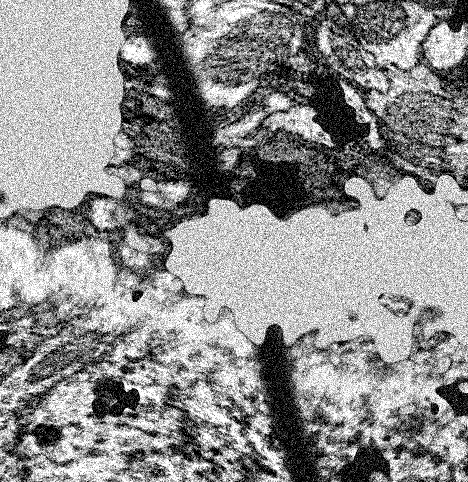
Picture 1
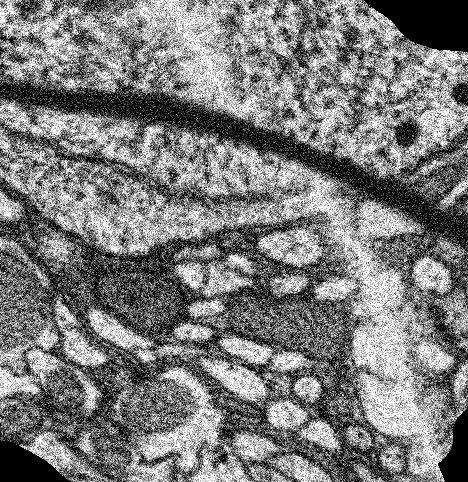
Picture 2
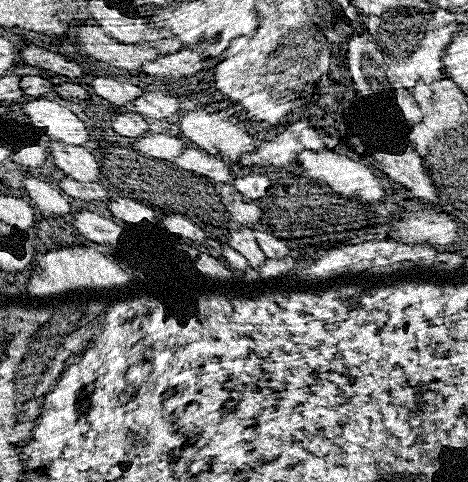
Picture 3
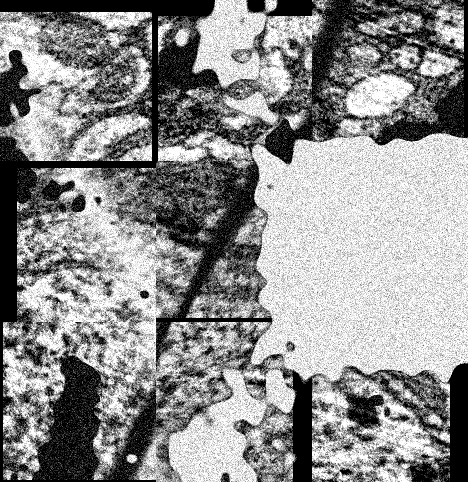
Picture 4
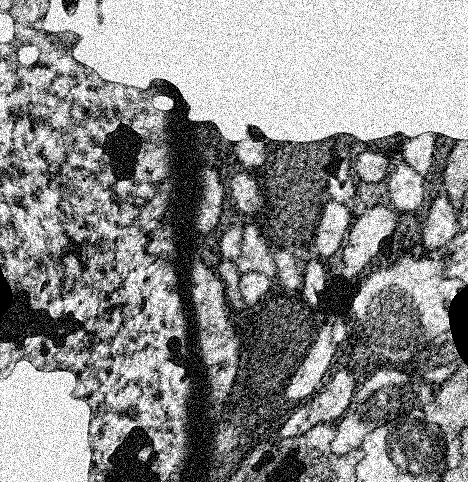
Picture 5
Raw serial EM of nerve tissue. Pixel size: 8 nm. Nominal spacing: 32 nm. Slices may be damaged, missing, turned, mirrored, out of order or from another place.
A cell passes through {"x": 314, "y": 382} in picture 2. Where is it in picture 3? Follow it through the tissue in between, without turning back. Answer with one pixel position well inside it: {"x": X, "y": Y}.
{"x": 132, "y": 125}

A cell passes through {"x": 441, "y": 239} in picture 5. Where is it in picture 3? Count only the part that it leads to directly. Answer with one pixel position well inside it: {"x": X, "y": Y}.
{"x": 181, "y": 63}

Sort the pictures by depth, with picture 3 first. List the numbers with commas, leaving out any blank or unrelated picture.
3, 4, 1, 2, 5

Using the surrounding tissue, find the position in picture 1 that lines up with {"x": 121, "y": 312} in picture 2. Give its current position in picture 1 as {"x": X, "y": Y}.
{"x": 302, "y": 148}

